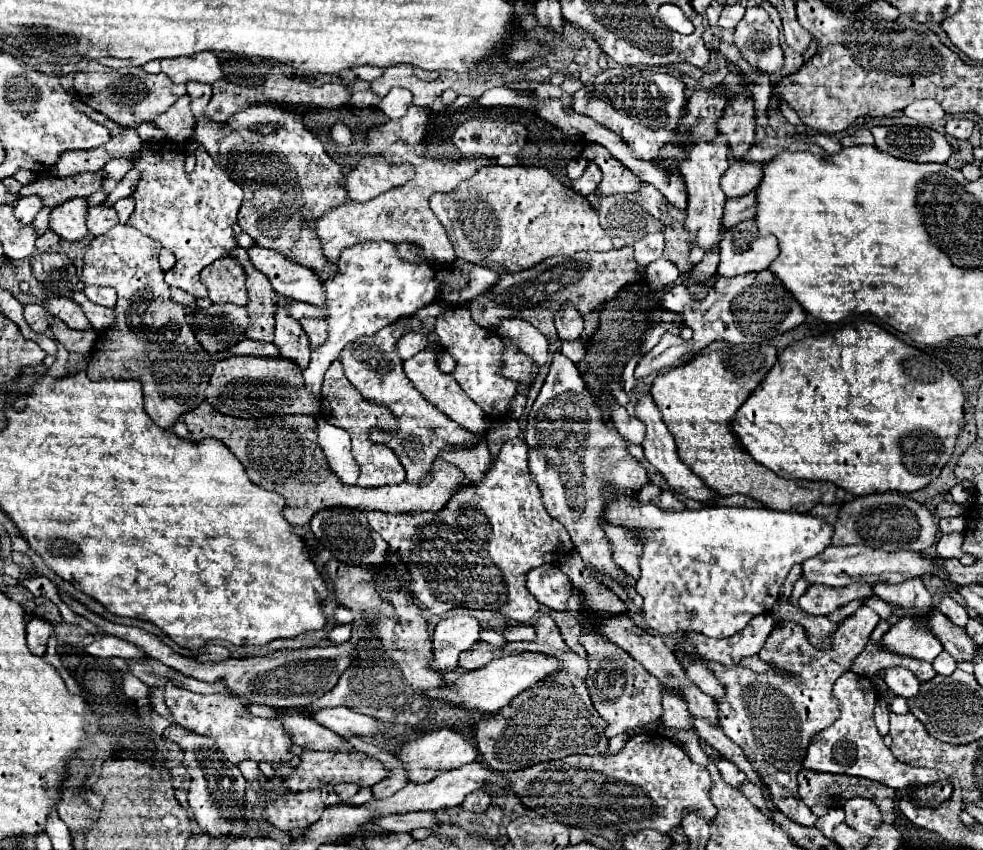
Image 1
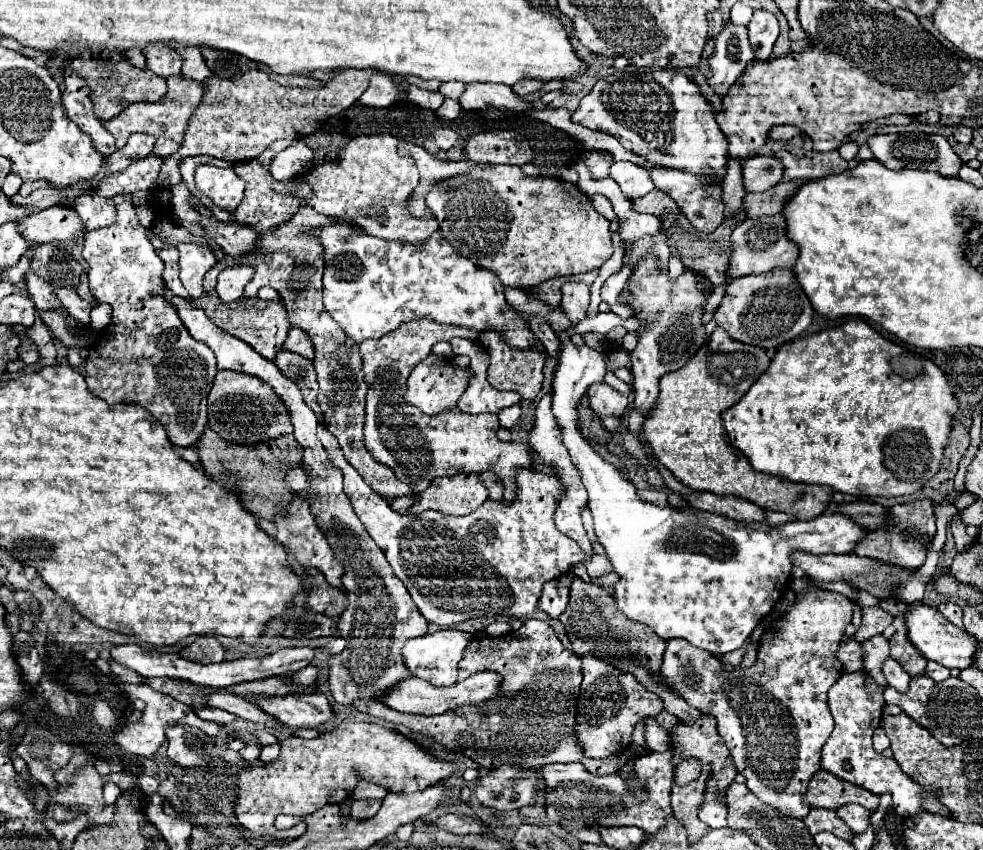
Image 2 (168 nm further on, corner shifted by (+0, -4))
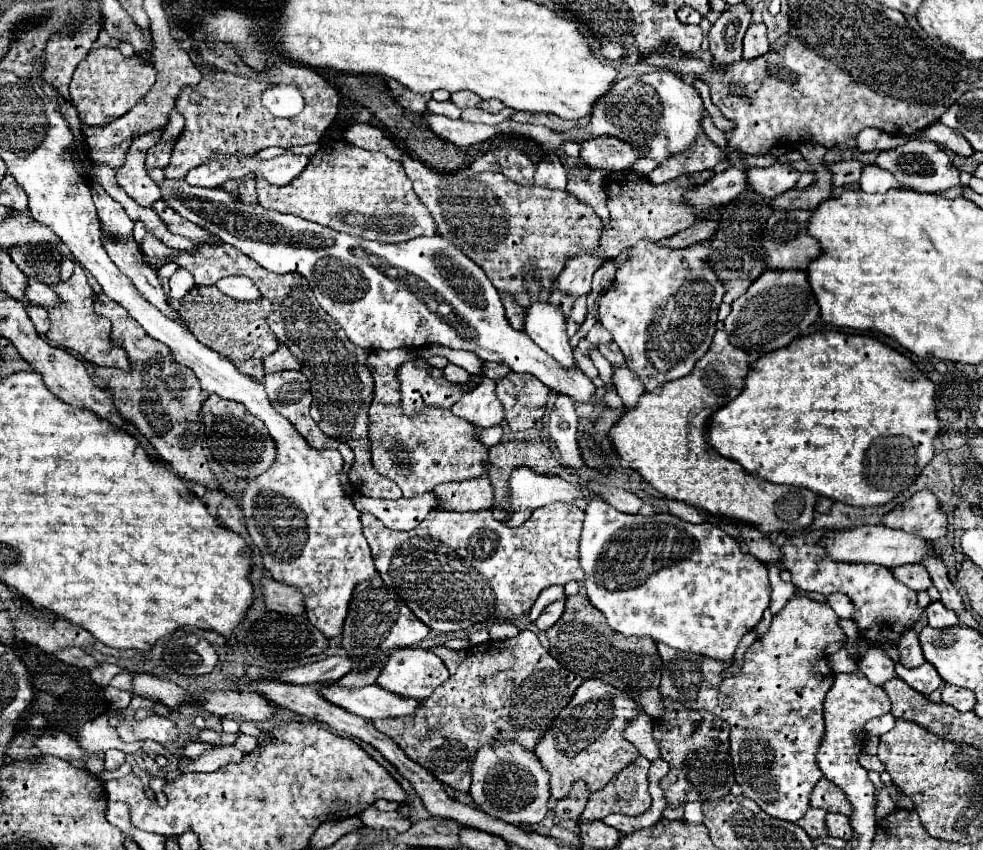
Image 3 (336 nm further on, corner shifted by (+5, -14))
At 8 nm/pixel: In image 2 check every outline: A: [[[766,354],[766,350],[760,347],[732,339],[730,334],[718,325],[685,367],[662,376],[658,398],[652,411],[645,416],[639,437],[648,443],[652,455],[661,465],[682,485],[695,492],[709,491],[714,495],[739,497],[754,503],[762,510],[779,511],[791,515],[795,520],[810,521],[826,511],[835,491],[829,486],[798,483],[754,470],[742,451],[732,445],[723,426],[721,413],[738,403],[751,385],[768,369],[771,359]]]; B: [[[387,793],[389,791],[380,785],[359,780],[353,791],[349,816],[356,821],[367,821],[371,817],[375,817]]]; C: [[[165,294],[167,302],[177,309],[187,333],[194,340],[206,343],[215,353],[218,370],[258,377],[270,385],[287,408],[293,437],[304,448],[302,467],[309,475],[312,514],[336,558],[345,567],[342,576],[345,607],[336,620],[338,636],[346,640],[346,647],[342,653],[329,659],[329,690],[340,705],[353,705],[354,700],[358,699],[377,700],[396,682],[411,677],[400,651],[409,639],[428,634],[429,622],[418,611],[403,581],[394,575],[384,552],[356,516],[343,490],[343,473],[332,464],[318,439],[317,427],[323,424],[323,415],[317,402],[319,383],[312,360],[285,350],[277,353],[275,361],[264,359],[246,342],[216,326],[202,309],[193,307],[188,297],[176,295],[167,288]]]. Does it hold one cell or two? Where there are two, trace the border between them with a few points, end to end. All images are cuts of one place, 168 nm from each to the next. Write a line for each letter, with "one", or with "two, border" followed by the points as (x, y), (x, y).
A: one
B: two, border (353, 799), (373, 797), (381, 801)
C: two, border (274, 361), (273, 363), (277, 368), (297, 386), (305, 404), (315, 415), (319, 423)

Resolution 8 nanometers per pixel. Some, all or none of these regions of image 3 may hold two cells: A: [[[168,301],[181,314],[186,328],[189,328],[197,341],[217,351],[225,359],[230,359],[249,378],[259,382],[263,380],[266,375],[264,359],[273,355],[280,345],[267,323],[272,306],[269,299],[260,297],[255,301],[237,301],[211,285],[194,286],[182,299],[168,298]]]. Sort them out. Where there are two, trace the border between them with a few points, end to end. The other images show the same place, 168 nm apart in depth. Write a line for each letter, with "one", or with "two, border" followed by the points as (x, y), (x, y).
A: one

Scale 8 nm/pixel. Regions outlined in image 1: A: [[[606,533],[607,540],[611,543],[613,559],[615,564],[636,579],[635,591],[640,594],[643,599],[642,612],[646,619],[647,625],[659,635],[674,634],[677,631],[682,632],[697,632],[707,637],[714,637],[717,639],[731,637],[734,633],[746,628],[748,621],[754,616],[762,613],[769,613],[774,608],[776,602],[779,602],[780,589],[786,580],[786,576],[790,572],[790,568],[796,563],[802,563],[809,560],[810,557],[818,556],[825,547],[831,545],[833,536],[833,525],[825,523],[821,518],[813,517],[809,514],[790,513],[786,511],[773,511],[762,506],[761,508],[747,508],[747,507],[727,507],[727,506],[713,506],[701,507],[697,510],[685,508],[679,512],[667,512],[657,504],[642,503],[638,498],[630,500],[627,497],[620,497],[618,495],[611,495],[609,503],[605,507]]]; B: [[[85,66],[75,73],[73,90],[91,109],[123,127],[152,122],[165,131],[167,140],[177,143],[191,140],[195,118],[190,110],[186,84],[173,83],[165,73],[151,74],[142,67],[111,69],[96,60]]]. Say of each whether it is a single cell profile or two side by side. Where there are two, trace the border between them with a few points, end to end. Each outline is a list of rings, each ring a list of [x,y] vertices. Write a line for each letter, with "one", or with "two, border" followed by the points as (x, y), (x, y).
A: two, border (607, 525), (621, 525), (641, 532), (638, 579)
B: two, border (186, 95), (184, 94), (169, 108), (161, 112), (152, 122)

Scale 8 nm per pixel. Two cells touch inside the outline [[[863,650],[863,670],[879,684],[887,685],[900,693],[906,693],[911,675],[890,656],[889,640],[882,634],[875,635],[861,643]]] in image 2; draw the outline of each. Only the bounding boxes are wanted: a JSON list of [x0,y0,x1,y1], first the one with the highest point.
[[861,634,890,685],[882,656,911,693]]

